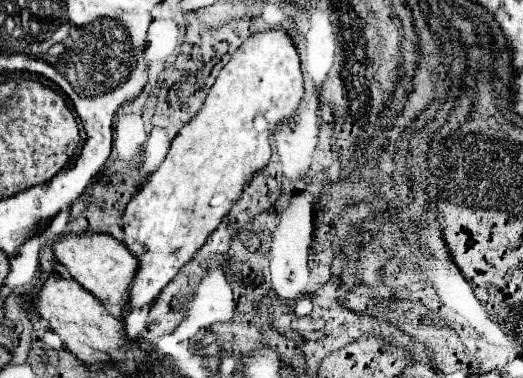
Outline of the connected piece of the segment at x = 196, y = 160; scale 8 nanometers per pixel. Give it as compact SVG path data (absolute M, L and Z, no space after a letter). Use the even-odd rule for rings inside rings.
M280 29L254 33L222 67L200 113L188 125L184 125L184 129L172 141L166 159L126 205L126 211L122 215L122 241L138 259L138 269L130 285L128 303L122 317L126 317L134 309L142 309L160 295L170 279L180 271L182 265L186 265L194 257L210 231L216 229L222 217L240 199L248 179L268 165L272 153L270 137L276 131L278 123L290 119L296 113L298 103L304 95L302 85L304 81L296 47L292 45L286 31Z

